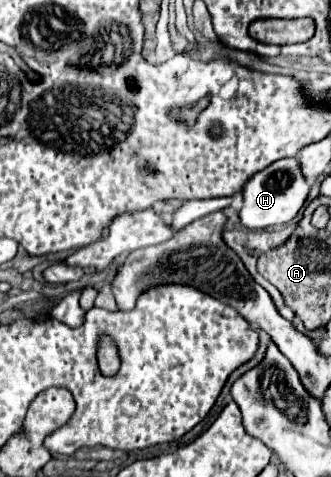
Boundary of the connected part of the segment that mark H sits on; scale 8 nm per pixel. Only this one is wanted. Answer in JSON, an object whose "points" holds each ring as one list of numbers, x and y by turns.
{"points":[[296,158,278,160,278,162,270,164,268,168,260,170,258,174,254,174,254,178,250,178,246,182,246,186,244,186,244,206,240,210,240,222,242,222,244,228,250,228,250,230,282,226,298,214,308,192,310,192,310,184,302,176,298,160]]}

